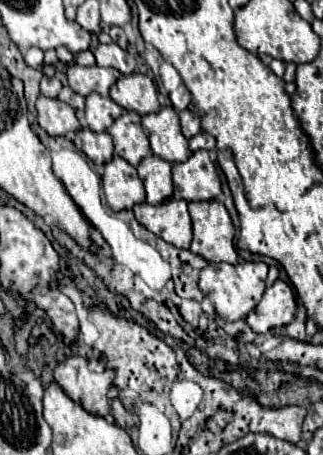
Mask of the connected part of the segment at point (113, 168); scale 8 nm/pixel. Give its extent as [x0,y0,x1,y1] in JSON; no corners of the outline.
[102,154,146,212]

